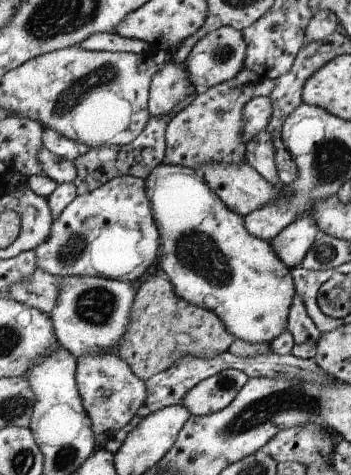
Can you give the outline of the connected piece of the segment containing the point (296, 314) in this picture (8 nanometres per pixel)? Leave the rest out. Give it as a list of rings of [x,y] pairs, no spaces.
[[[299,293],[294,295],[289,323],[288,330],[293,334],[295,342],[292,354],[300,358],[315,359],[323,332],[317,329],[317,325],[309,317],[304,297]]]

